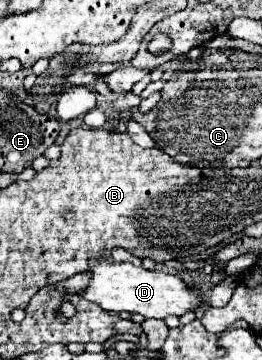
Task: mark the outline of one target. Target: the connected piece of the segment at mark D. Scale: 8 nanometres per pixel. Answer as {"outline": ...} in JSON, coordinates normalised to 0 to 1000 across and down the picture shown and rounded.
{"outline":[[[363,719],[340,736],[340,764],[347,764],[340,792],[317,808],[302,808],[302,819],[431,869],[492,864],[492,869],[538,869],[546,881],[630,886],[637,875],[691,881],[698,869],[767,847],[767,814],[729,803],[676,764],[622,753],[569,753],[546,736],[515,742],[492,725],[447,731],[431,719]]]}

